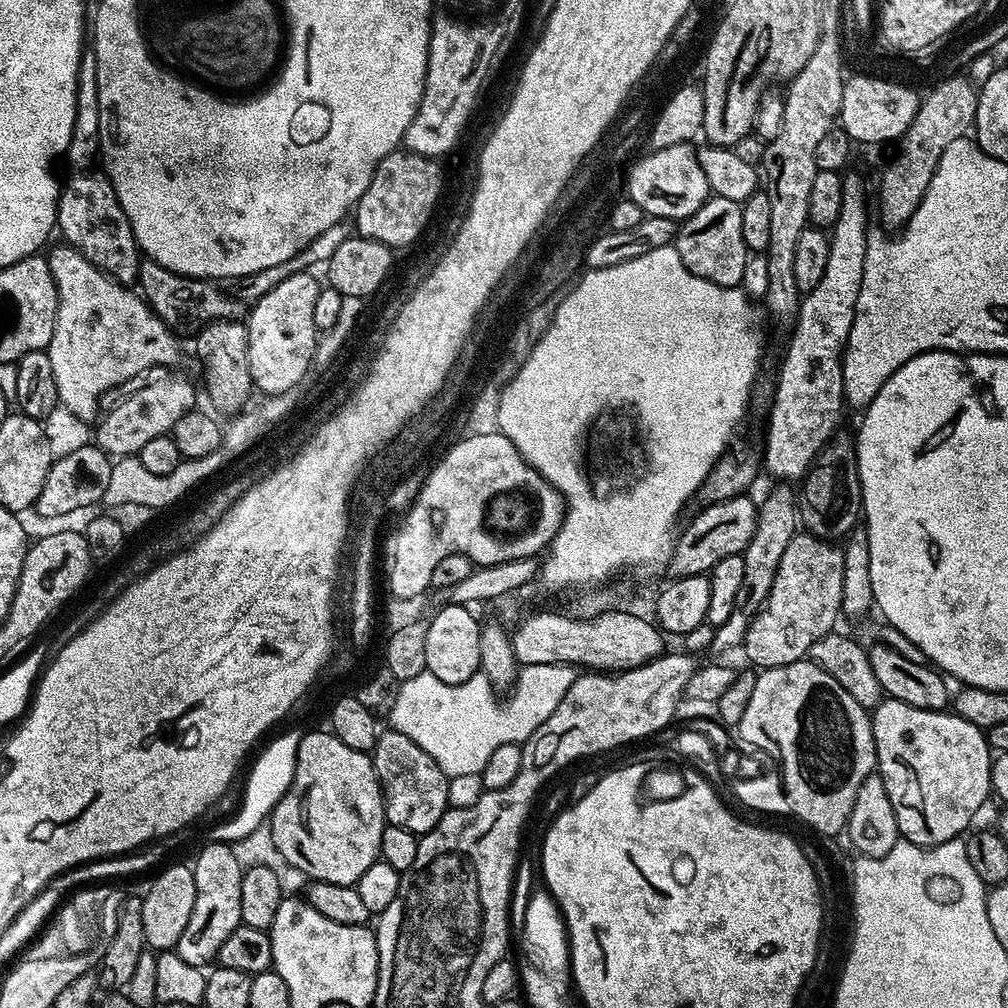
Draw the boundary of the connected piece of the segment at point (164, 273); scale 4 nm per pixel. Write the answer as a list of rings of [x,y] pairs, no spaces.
[[[141,259],[138,288],[143,299],[147,300],[149,308],[155,312],[162,323],[167,324],[173,330],[179,329],[179,324],[203,326],[212,324],[215,320],[243,321],[250,311],[249,305],[244,301],[235,300],[231,295],[225,293],[223,296],[216,289],[219,287],[213,281],[198,276],[183,276],[177,272],[171,272],[169,268],[162,266],[157,260]]]

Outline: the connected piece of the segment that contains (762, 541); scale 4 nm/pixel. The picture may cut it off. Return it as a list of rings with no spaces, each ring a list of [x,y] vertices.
[[[777,483],[777,488],[768,492],[768,497],[759,501],[756,509],[756,529],[754,538],[743,550],[744,573],[742,574],[742,593],[748,596],[749,613],[755,614],[764,607],[770,586],[774,586],[774,574],[778,574],[778,562],[782,562],[782,554],[786,546],[790,546],[790,538],[798,524],[798,496],[791,492],[789,485]]]

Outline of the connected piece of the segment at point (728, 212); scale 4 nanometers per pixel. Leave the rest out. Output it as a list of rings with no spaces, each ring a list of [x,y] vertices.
[[[709,195],[708,201],[693,216],[677,227],[674,247],[678,258],[698,278],[706,278],[723,288],[740,288],[742,273],[749,258],[748,247],[742,238],[741,201]]]

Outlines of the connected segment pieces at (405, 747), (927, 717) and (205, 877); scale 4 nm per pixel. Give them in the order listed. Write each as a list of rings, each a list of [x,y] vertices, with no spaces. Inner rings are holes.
[[[395,730],[381,731],[370,755],[376,777],[380,780],[380,790],[384,793],[385,821],[417,834],[434,830],[442,814],[449,809],[449,777],[445,776],[438,762],[434,762],[434,758],[430,758],[430,754],[426,754],[418,742]]]
[[[891,698],[881,700],[878,707],[871,709],[870,719],[872,721],[872,733],[874,734],[874,746],[876,747],[876,768],[882,778],[882,782],[886,786],[886,794],[890,794],[890,806],[894,806],[894,818],[898,822],[900,836],[912,844],[917,844],[919,848],[933,848],[942,842],[950,842],[951,840],[963,837],[969,831],[968,823],[975,818],[976,811],[987,802],[988,796],[990,797],[992,792],[992,762],[994,753],[988,746],[985,729],[966,722],[966,718],[957,716],[948,710],[931,712],[930,710],[915,708],[906,702],[898,702]]]
[[[227,843],[206,844],[197,854],[196,864],[191,865],[196,887],[194,914],[190,914],[190,922],[186,922],[186,930],[182,930],[182,938],[178,938],[174,949],[182,962],[190,962],[190,966],[199,968],[211,965],[219,957],[222,942],[226,942],[226,938],[234,934],[242,918],[242,863],[240,864],[239,858],[231,852],[233,849]]]

